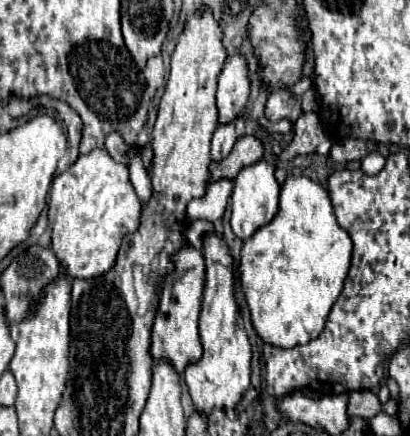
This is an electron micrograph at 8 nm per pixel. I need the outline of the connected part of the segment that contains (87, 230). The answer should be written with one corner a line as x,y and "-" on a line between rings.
94,149
88,155
80,155
78,161
70,165
52,183
52,193
48,201
48,225
52,229
50,247
68,275
78,279
100,277
102,273
106,273
106,269
110,269
110,265
114,265
114,257
118,255
124,235
138,229
140,211
142,211
142,201
130,183
128,167
124,163
116,163
108,155
108,151

